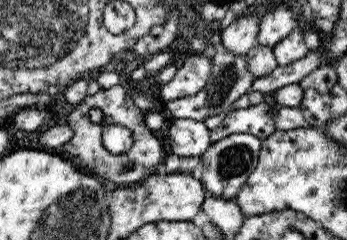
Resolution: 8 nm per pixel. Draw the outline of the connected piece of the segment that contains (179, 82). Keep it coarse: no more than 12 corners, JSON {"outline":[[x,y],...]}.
{"outline":[[191,56],[173,80],[161,85],[164,101],[197,94],[209,81],[213,64]]}

